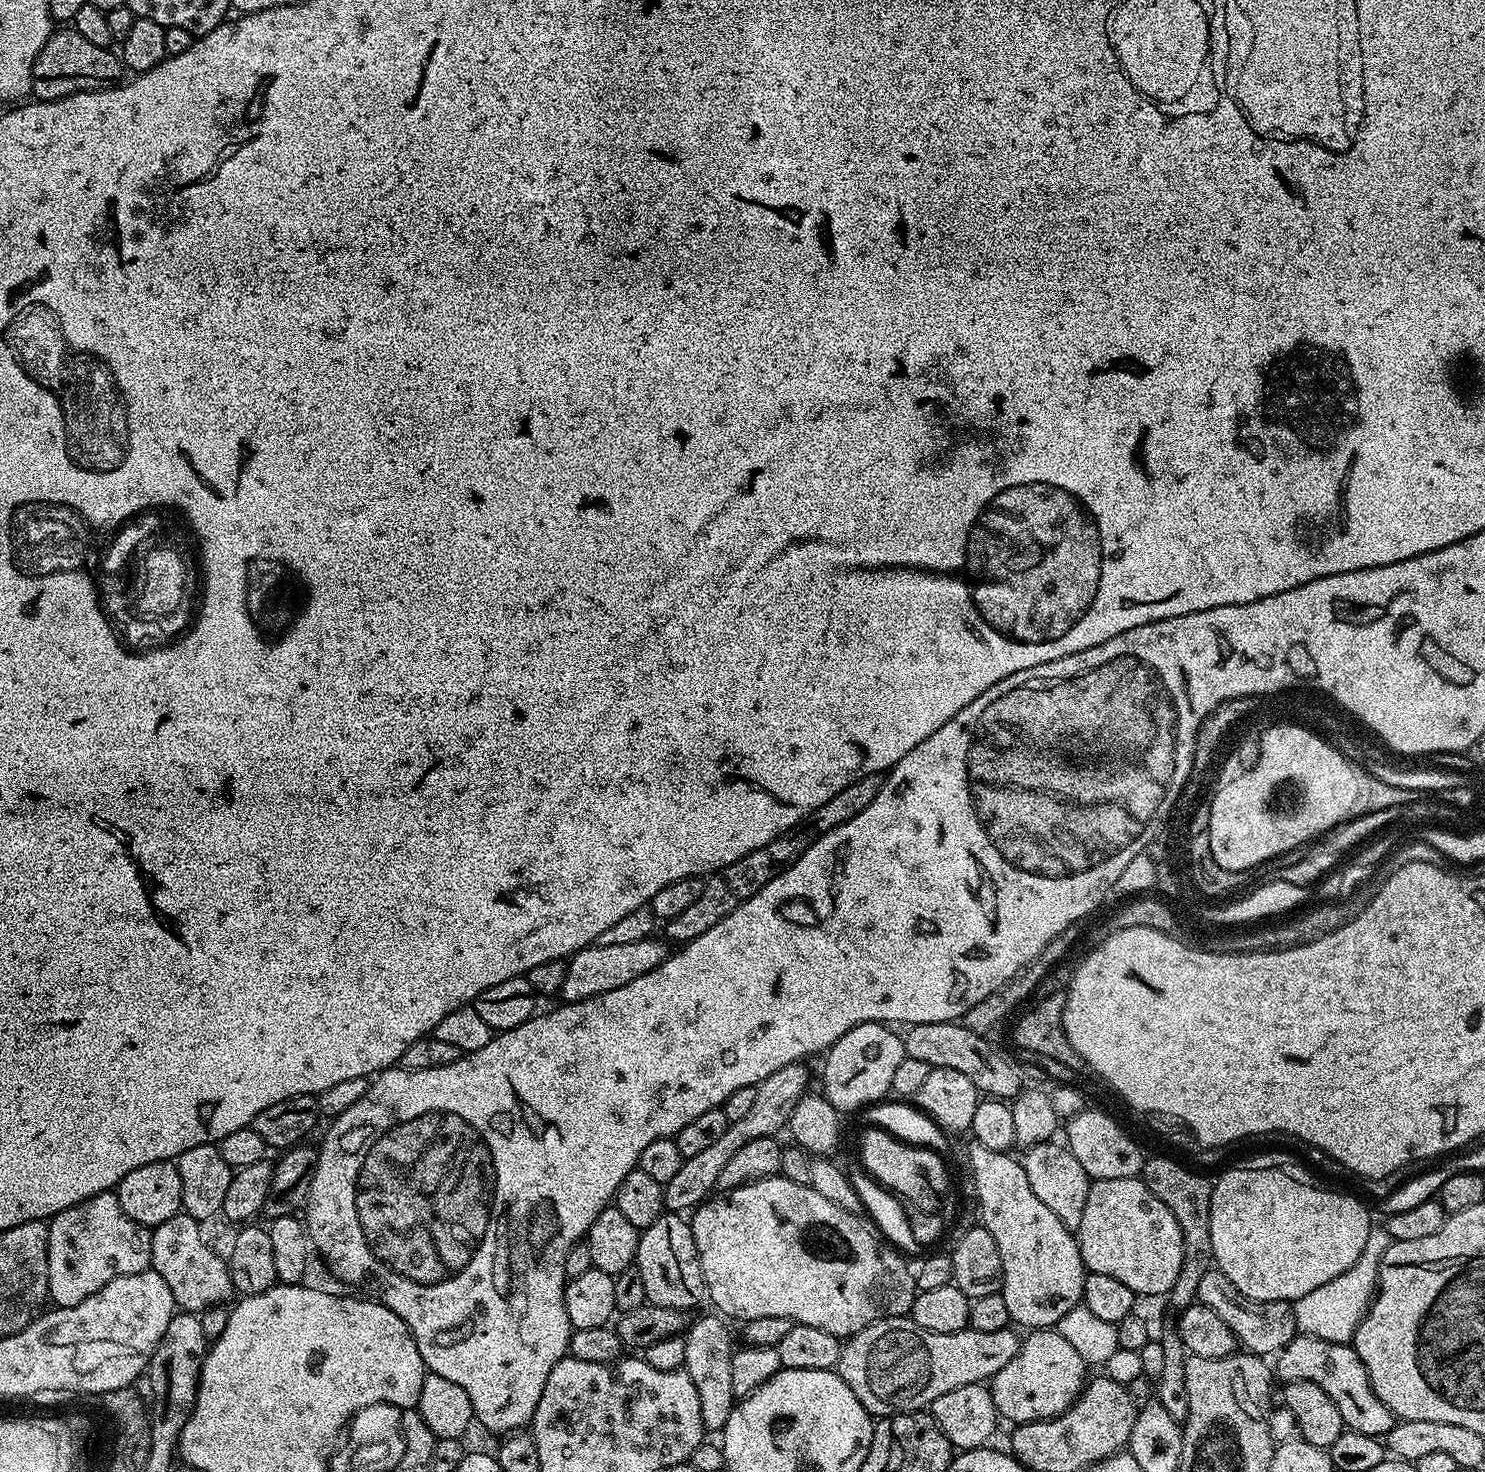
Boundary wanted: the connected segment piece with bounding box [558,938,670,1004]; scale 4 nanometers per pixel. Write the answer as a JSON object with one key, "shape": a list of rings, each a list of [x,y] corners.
{"shape":[[[649,938],[638,942],[617,942],[614,946],[598,946],[590,944],[578,950],[566,960],[566,978],[558,993],[561,1001],[578,1004],[600,996],[603,992],[618,990],[618,986],[626,986],[634,982],[634,978],[642,978],[642,974],[650,974],[670,955],[670,948],[663,939]]]}

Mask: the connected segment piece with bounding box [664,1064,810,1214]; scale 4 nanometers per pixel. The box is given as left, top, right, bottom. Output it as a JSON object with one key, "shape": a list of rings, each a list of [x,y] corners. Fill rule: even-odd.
{"shape":[[[791,1064],[775,1071],[774,1074],[770,1074],[769,1078],[764,1079],[755,1087],[756,1094],[753,1107],[746,1114],[746,1117],[739,1122],[729,1124],[722,1137],[718,1138],[705,1151],[694,1154],[692,1158],[685,1159],[682,1162],[678,1174],[674,1174],[674,1178],[670,1178],[670,1182],[664,1185],[664,1206],[669,1213],[691,1213],[715,1191],[718,1176],[723,1167],[730,1162],[738,1150],[755,1138],[777,1135],[778,1130],[781,1131],[787,1125],[794,1106],[807,1091],[810,1072],[807,1072],[804,1067],[806,1066],[802,1064]]]}

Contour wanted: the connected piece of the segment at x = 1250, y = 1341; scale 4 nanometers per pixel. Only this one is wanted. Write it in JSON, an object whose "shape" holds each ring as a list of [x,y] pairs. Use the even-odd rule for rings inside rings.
{"shape":[[[1213,1266],[1198,1282],[1196,1300],[1205,1304],[1230,1330],[1236,1335],[1236,1343],[1245,1352],[1251,1352],[1265,1358],[1281,1352],[1298,1334],[1296,1319],[1292,1304],[1287,1300],[1251,1300],[1222,1274],[1219,1268]],[[1272,1352],[1272,1353],[1271,1353]]]}

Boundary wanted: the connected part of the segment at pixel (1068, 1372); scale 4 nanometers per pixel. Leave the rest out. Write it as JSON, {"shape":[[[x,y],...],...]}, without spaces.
{"shape":[[[1038,1328],[1023,1337],[1018,1354],[998,1370],[990,1381],[997,1413],[1013,1425],[1029,1424],[1035,1420],[1053,1420],[1071,1406],[1086,1383],[1086,1365],[1070,1342],[1052,1328]]]}

